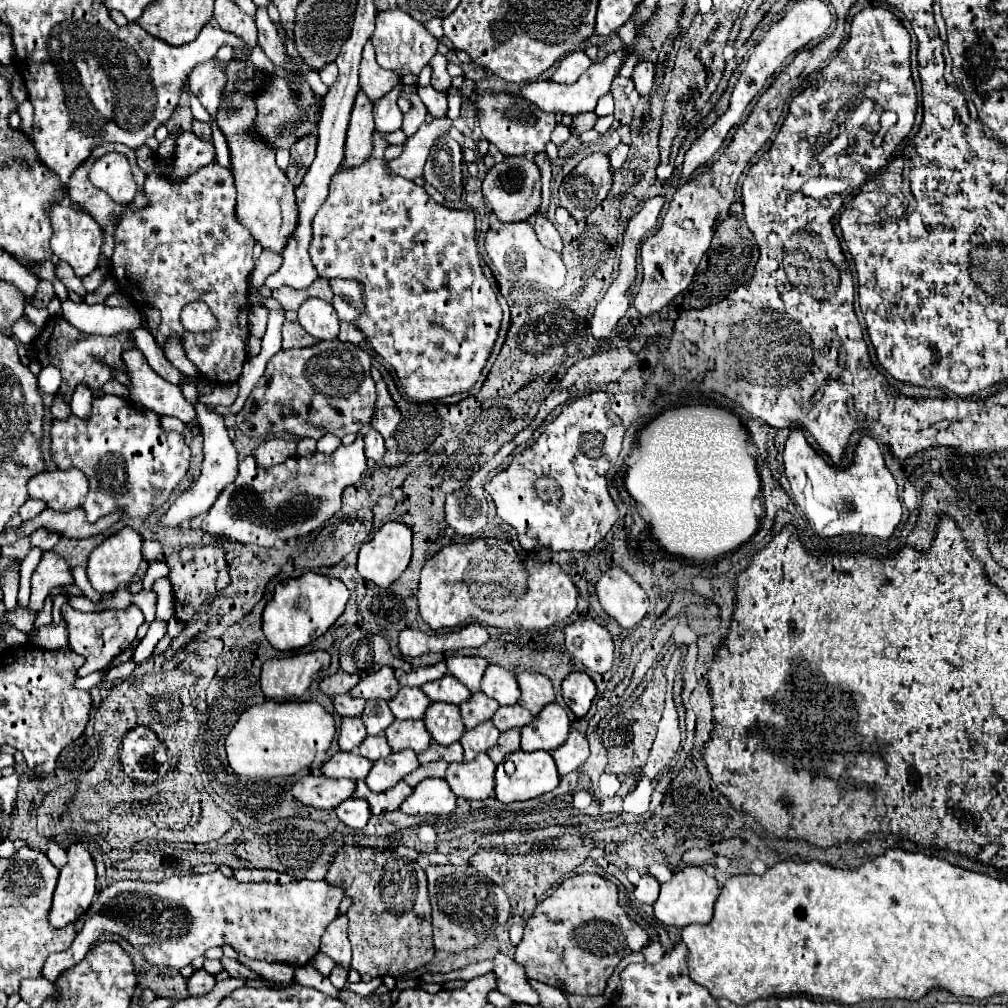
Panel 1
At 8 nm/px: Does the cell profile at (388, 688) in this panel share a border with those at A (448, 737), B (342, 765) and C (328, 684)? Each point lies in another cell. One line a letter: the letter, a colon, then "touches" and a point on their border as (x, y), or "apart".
A: apart
B: apart
C: touches (355, 685)

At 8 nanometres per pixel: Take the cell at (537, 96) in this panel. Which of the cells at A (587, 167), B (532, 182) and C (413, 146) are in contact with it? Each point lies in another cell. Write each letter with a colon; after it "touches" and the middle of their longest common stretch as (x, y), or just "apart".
A: apart
B: apart
C: apart

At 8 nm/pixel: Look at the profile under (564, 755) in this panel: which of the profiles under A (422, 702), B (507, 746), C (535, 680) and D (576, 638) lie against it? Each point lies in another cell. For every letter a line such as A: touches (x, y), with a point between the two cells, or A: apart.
A: apart
B: apart
C: apart
D: apart

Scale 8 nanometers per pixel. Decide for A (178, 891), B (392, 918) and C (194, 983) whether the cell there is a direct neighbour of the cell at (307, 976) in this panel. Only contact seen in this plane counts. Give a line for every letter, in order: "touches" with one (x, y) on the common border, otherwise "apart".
A: touches (302, 965)
B: apart
C: apart

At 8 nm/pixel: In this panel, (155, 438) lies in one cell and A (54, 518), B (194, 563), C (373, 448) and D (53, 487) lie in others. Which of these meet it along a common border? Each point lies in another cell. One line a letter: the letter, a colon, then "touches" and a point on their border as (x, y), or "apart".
A: touches (100, 517)
B: apart
C: apart
D: touches (85, 477)

